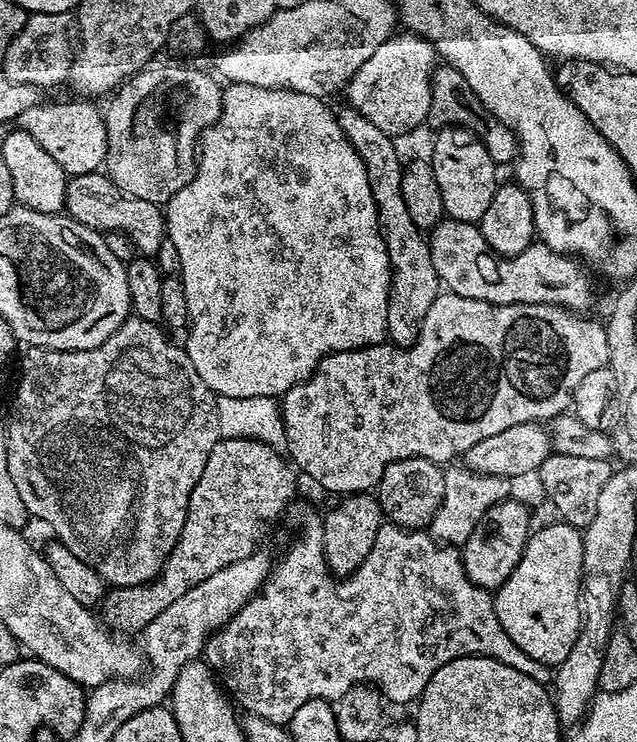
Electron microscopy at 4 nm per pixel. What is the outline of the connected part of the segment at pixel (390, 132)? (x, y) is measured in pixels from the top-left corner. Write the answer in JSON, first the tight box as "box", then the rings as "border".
{"box":[346,34,438,138],"border":[[[394,34],[389,40],[382,42],[382,46],[378,46],[378,50],[374,50],[374,54],[370,54],[370,58],[362,62],[362,66],[358,66],[358,74],[354,74],[354,78],[346,86],[350,107],[358,110],[362,118],[374,122],[378,130],[393,138],[401,138],[400,136],[414,131],[420,123],[428,120],[432,105],[432,74],[438,67],[436,50],[430,41],[411,34],[400,35]]]}

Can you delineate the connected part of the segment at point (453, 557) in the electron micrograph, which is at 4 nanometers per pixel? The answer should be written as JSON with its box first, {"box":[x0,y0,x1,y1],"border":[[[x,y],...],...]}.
{"box":[202,515,550,726],"border":[[[319,515],[305,518],[304,537],[294,541],[289,546],[288,553],[281,560],[279,557],[268,581],[262,585],[255,596],[251,596],[246,602],[246,606],[242,606],[242,610],[234,613],[225,624],[208,637],[202,652],[221,685],[226,689],[227,695],[238,704],[240,700],[239,707],[241,709],[244,707],[245,713],[261,716],[264,720],[281,726],[291,722],[294,713],[301,706],[306,706],[306,702],[311,700],[338,702],[346,694],[346,690],[359,684],[375,686],[385,701],[393,700],[396,704],[410,703],[409,705],[411,705],[413,702],[419,701],[420,695],[424,693],[424,687],[430,682],[433,674],[442,666],[446,666],[446,662],[456,660],[460,656],[493,656],[498,662],[502,662],[506,666],[514,666],[514,670],[534,678],[534,682],[538,682],[542,686],[547,685],[547,680],[548,683],[550,680],[549,665],[538,662],[527,656],[522,650],[518,650],[518,646],[514,646],[510,634],[506,634],[506,630],[502,630],[502,622],[498,622],[493,593],[489,589],[480,588],[470,579],[464,569],[464,557],[455,547],[437,542],[427,531],[399,528],[397,524],[385,522],[378,530],[374,550],[370,550],[370,554],[366,554],[366,562],[362,562],[362,566],[358,566],[358,570],[351,576],[337,579],[328,571],[328,563],[324,557],[324,526]]]}

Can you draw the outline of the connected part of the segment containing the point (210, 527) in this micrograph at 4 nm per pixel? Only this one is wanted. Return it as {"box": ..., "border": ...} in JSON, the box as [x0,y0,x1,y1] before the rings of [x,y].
{"box":[102,438,298,638],"border":[[[230,438],[229,440],[220,439],[214,446],[214,450],[210,450],[210,458],[206,458],[206,470],[202,470],[202,478],[198,478],[198,482],[194,486],[194,490],[190,494],[190,502],[186,510],[186,522],[182,526],[182,534],[178,538],[178,542],[174,546],[172,553],[168,555],[168,561],[164,563],[164,569],[160,571],[159,576],[155,580],[149,580],[147,584],[139,584],[138,586],[130,586],[129,588],[112,588],[105,595],[102,601],[102,609],[104,608],[104,616],[102,620],[105,625],[113,633],[123,634],[125,637],[132,638],[143,633],[146,626],[150,626],[150,622],[154,622],[154,618],[158,618],[158,614],[162,614],[162,610],[166,610],[166,606],[178,602],[178,598],[182,598],[182,594],[186,594],[186,590],[190,590],[194,586],[198,586],[198,582],[206,582],[206,578],[210,578],[210,574],[218,574],[218,570],[222,570],[226,566],[230,566],[234,562],[242,562],[250,553],[261,547],[264,531],[268,528],[268,523],[276,519],[284,512],[284,507],[291,502],[296,496],[296,476],[298,472],[295,467],[277,449],[271,448],[270,445],[264,444],[261,440],[247,440],[246,438]]]}

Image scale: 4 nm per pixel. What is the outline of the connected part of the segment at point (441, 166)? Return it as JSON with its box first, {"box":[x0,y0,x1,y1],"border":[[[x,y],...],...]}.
{"box":[430,126,498,224],"border":[[[444,126],[439,129],[436,141],[432,144],[432,156],[430,163],[434,170],[434,178],[438,178],[438,190],[442,190],[442,206],[445,213],[451,219],[461,220],[467,224],[476,224],[486,214],[486,209],[490,207],[490,198],[494,198],[498,187],[496,172],[498,166],[490,158],[488,148],[483,142],[470,131],[469,128],[457,128],[455,126]]]}

